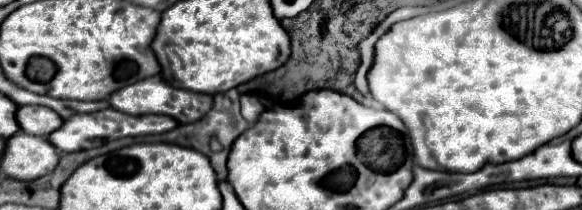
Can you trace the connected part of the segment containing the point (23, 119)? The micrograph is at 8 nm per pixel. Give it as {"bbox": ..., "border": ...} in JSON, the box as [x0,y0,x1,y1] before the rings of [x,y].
{"bbox":[17,106,61,136],"border":[[[19,106],[17,110],[17,122],[23,132],[37,134],[37,136],[49,136],[57,126],[61,126],[61,116],[45,106]]]}

